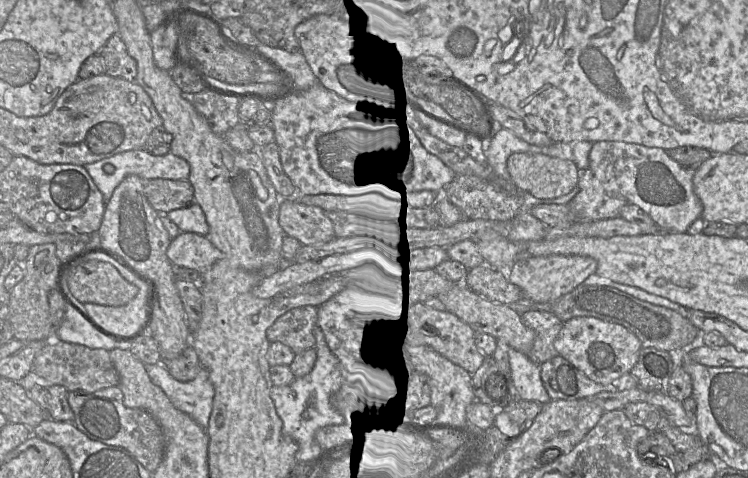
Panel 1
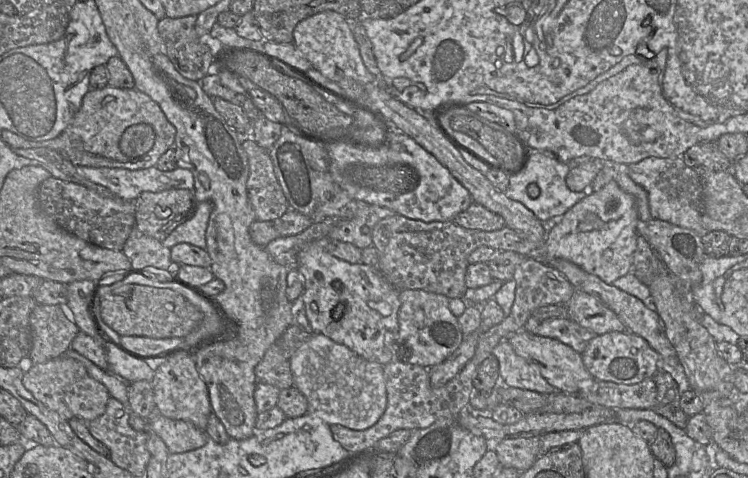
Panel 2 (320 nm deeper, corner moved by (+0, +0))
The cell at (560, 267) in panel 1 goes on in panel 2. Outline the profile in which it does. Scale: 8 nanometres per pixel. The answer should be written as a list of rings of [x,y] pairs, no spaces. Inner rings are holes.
[[[610,181],[601,189],[589,192],[561,218],[549,224],[549,231],[543,246],[543,254],[537,257],[543,259],[562,258],[595,275],[607,284],[612,284],[618,278],[631,273],[633,254],[637,248],[638,211],[634,197],[624,192],[616,182]]]

